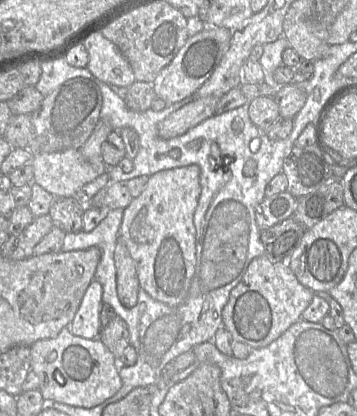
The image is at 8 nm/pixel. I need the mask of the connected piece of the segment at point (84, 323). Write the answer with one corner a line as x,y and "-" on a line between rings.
93,280
79,305
79,308
69,324
69,329
73,335
85,338
96,339
101,331
100,308
102,301
102,285

